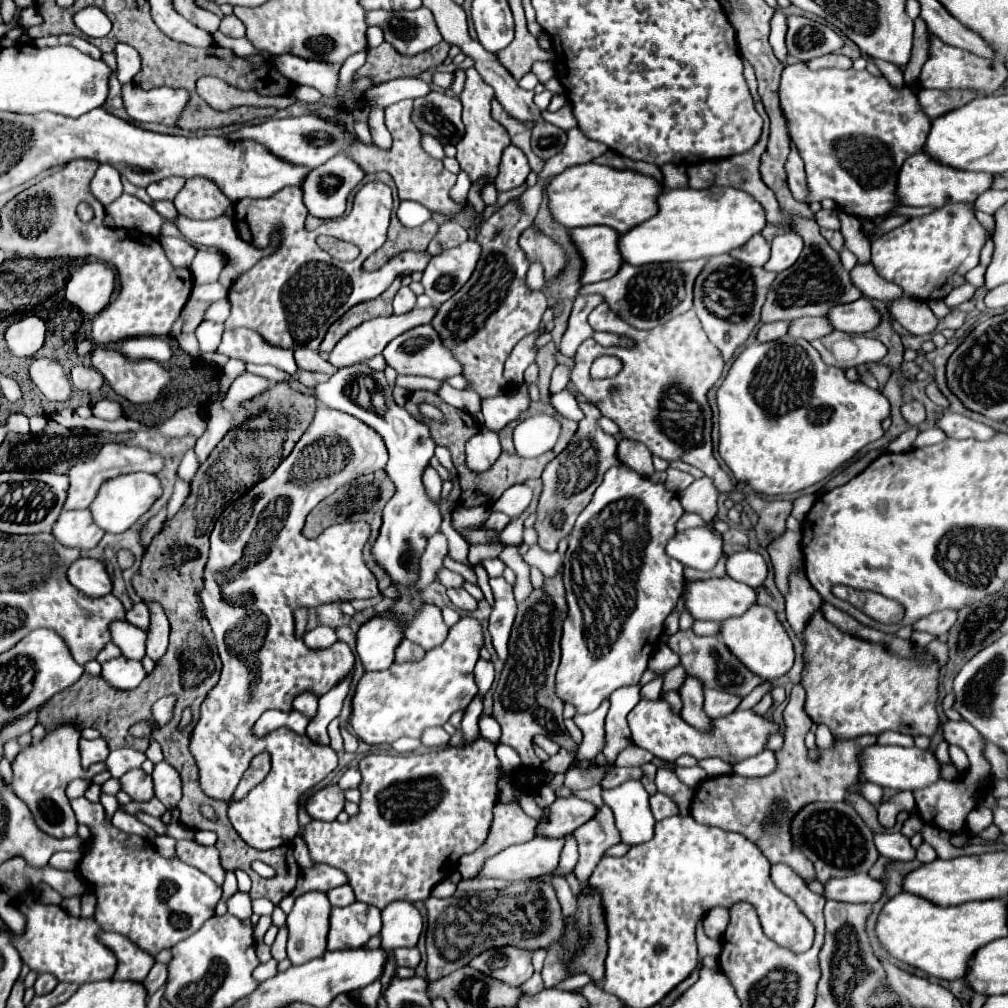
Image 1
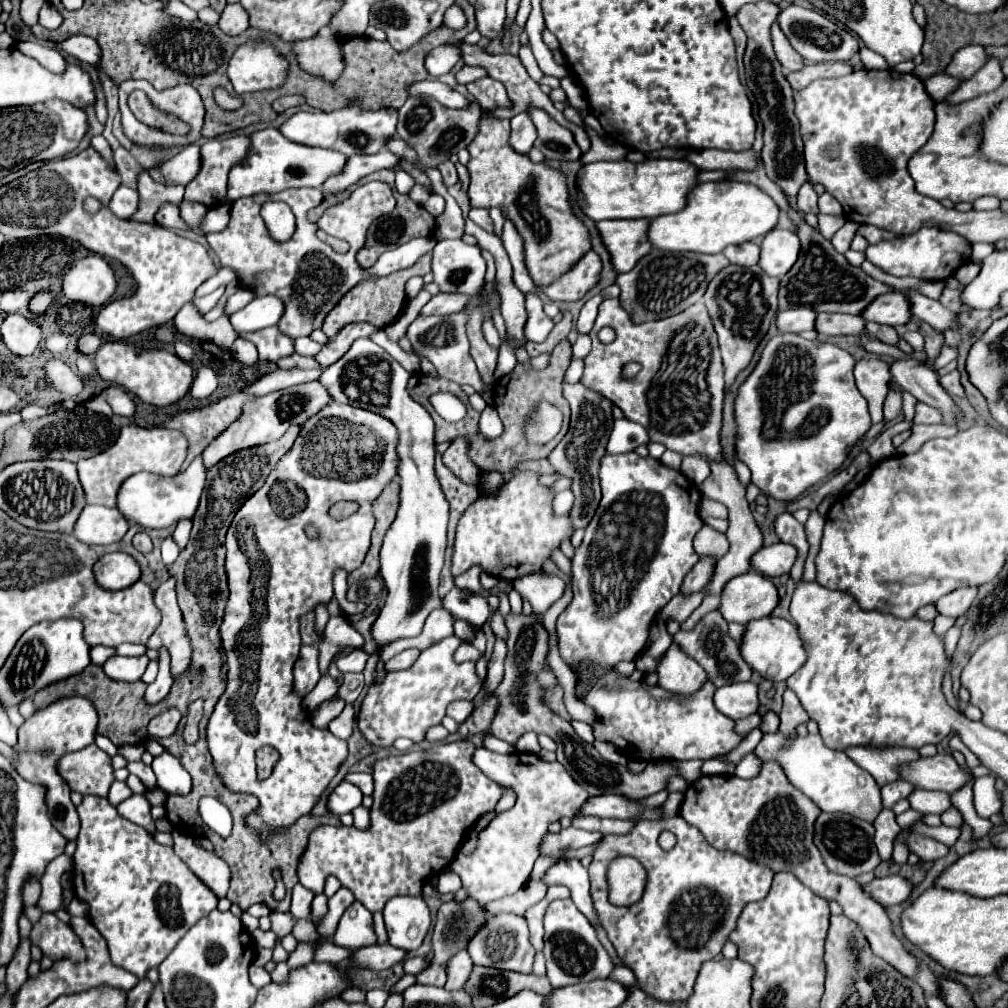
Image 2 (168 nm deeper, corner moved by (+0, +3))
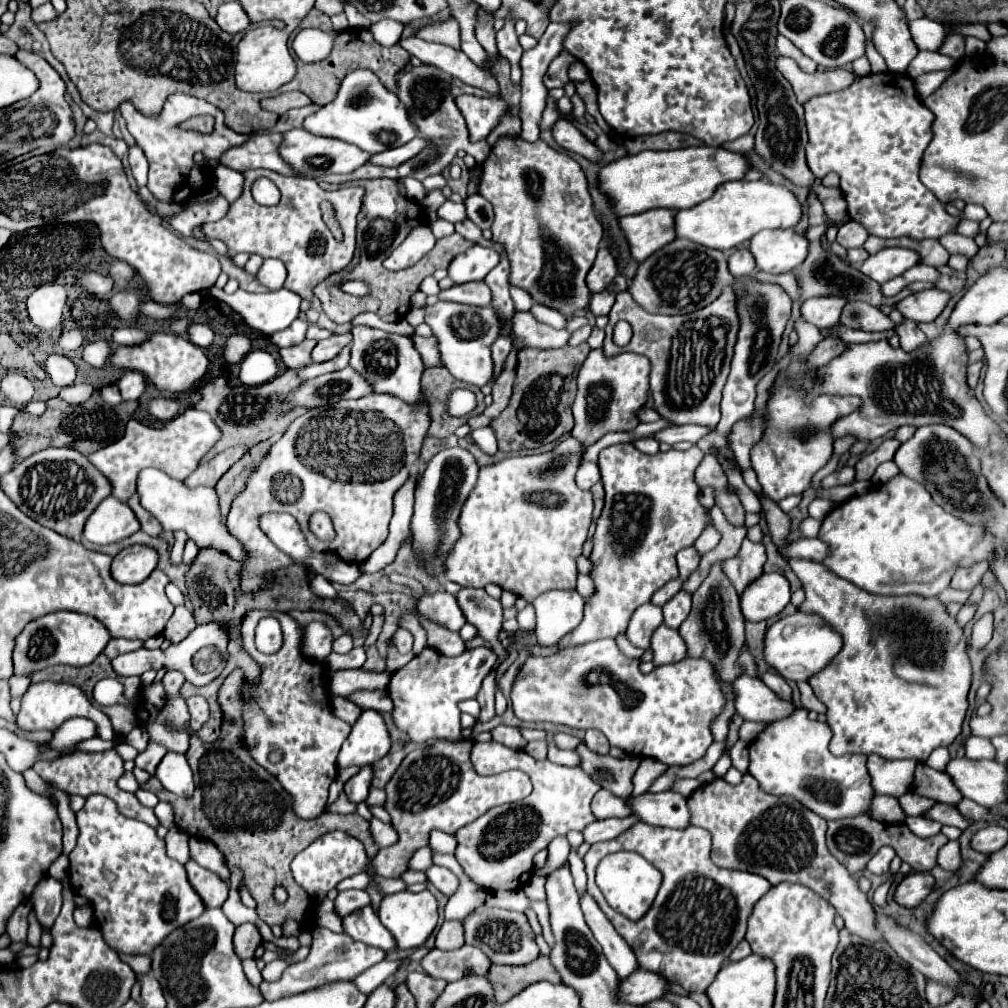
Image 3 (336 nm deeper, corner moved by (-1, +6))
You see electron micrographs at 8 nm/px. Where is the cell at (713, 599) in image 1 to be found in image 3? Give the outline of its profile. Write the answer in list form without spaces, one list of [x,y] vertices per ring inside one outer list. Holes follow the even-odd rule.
[[[761,574],[739,594],[741,614],[749,622],[769,620],[777,616],[791,600],[791,588],[781,574]]]

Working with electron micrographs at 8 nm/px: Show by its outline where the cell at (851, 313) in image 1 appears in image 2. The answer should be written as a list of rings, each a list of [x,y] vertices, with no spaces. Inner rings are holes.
[[[902,293],[880,295],[864,313],[866,321],[876,321],[882,325],[904,325],[912,319],[912,309],[908,297]]]

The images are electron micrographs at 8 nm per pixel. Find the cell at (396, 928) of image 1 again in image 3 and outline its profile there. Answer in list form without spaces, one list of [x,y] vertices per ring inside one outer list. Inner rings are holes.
[[[429,890],[395,892],[395,894],[389,894],[389,896],[383,896],[381,908],[379,908],[379,918],[381,918],[381,924],[393,934],[399,950],[419,948],[419,946],[425,944],[425,940],[429,938],[429,934],[437,926],[437,918],[439,918],[437,916],[437,900]]]

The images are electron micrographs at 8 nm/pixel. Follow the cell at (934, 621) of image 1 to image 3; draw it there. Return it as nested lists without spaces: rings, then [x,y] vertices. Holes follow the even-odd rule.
[[[979,562],[979,564],[971,566],[971,568],[959,568],[959,570],[955,572],[953,580],[951,580],[951,588],[971,592],[975,586],[981,584],[981,578],[983,578],[983,574],[987,572],[987,566],[989,566],[989,564]]]

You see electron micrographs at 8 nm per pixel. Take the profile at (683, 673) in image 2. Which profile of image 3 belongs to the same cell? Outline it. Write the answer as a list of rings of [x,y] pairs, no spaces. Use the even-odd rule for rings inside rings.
[[[661,624],[651,638],[651,650],[653,650],[653,666],[665,666],[665,664],[677,664],[687,658],[687,648],[681,638],[681,634],[673,628],[667,628]]]

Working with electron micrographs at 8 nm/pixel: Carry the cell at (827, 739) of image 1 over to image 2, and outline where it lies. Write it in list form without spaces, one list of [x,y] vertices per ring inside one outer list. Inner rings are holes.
[[[850,747],[846,751],[846,755],[856,765],[860,765],[864,771],[868,771],[880,787],[900,779],[900,775],[898,775],[900,765],[912,763],[920,757],[918,751],[900,749],[900,747],[892,747],[886,751],[884,749],[870,749],[870,747]]]

